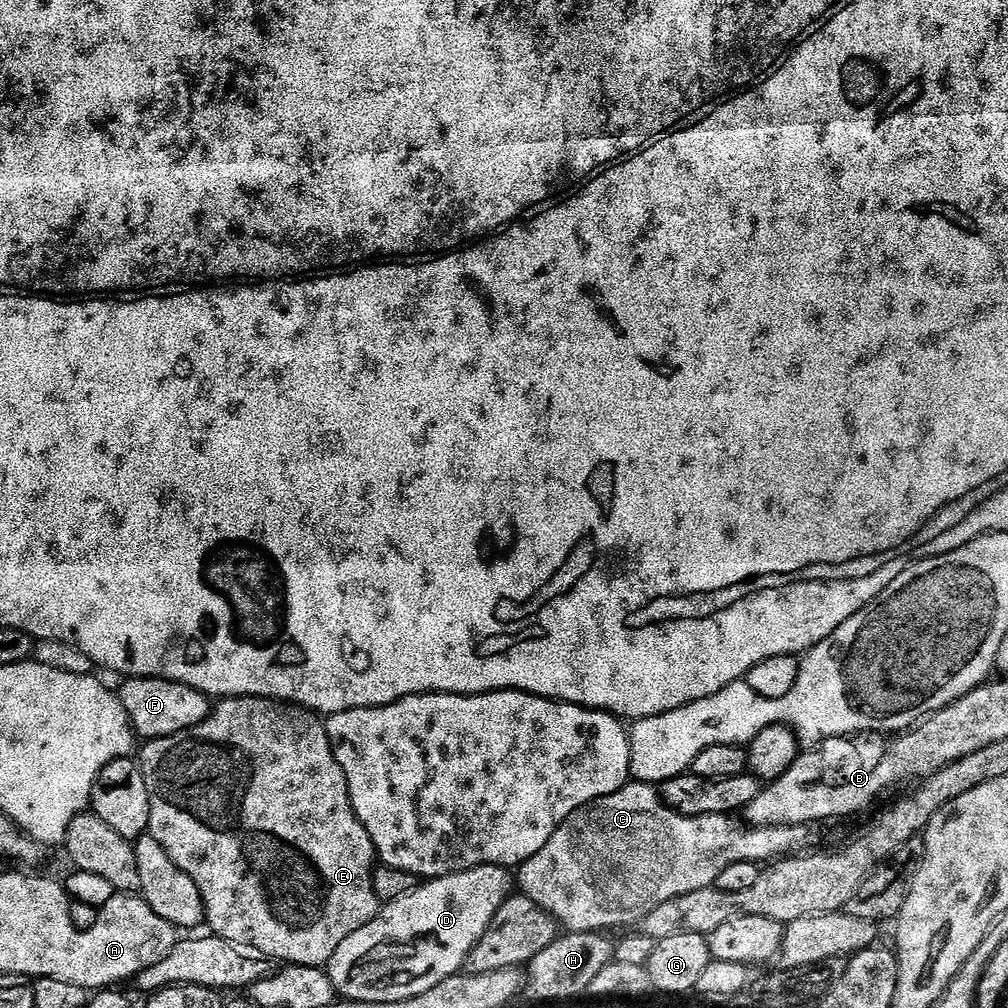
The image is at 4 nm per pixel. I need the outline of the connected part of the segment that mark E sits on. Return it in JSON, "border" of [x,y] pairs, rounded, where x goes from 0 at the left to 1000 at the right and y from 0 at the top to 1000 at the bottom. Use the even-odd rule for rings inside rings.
{"border":[[[231,690],[219,693],[211,701],[210,708],[196,720],[172,730],[146,735],[142,740],[143,743],[138,743],[139,750],[137,746],[137,757],[141,772],[145,772],[145,788],[149,788],[147,825],[155,832],[157,839],[165,843],[177,863],[184,865],[192,875],[202,896],[202,913],[210,920],[207,921],[209,928],[224,935],[252,938],[252,942],[260,942],[260,946],[282,958],[295,956],[321,960],[331,950],[331,942],[335,942],[335,938],[339,938],[339,935],[343,935],[351,923],[359,923],[359,919],[373,910],[375,894],[369,881],[371,858],[375,853],[373,840],[363,819],[359,819],[351,808],[343,768],[339,768],[339,760],[335,760],[331,752],[322,715],[314,707],[260,690]]]}

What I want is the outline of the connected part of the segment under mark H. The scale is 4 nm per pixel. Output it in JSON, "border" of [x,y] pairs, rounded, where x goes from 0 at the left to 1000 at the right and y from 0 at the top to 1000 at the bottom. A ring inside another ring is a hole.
{"border":[[[565,925],[553,928],[551,935],[542,938],[522,957],[522,984],[532,992],[567,992],[580,987],[585,974],[593,970],[596,962],[605,958],[611,946],[611,937],[606,928],[594,925]]]}

